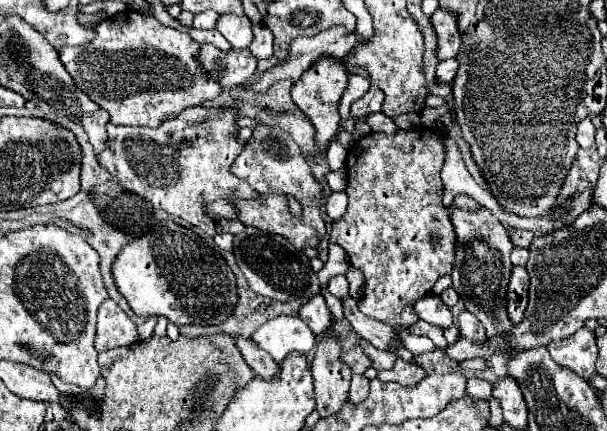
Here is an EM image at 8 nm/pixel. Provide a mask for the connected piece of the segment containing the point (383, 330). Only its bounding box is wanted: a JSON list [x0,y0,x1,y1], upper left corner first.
[343,297,417,363]

